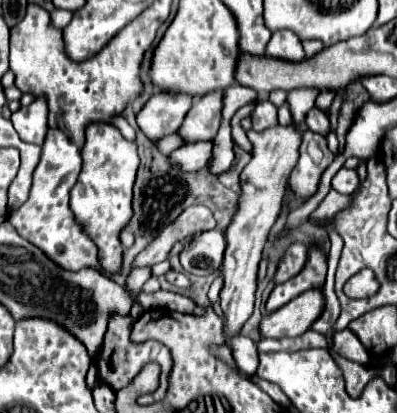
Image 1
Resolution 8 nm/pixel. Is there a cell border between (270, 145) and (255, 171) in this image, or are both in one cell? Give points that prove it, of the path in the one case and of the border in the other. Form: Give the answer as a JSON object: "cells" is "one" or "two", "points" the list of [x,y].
{"cells":"one","points":[[267,158]]}

